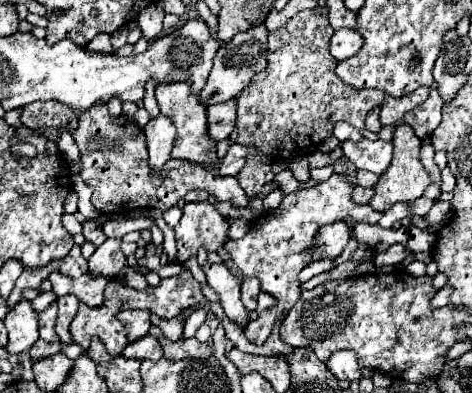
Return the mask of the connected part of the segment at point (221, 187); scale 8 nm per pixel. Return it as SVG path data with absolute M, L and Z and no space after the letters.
M38 101L26 105L22 111L22 123L32 129L42 127L42 117L46 117L46 127L68 127L72 131L80 149L80 177L94 189L92 205L104 215L122 215L150 207L166 211L192 189L204 189L218 201L232 201L236 207L248 207L250 203L236 177L214 175L202 165L194 165L190 161L180 161L180 165L172 167L166 165L162 171L150 171L144 131L128 117L112 117L104 103L96 103L86 111L74 113L62 103Z

